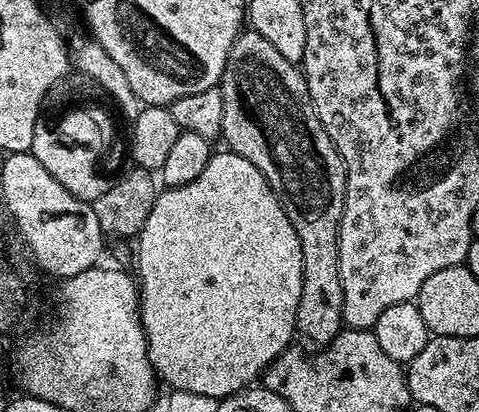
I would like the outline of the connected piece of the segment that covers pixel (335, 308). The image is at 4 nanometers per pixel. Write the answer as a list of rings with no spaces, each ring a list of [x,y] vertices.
[[[248,28],[240,33],[230,48],[226,68],[220,77],[222,92],[222,142],[233,154],[242,156],[262,172],[272,185],[276,197],[284,205],[294,232],[302,244],[302,296],[296,313],[296,333],[312,345],[312,348],[329,346],[340,335],[344,326],[342,312],[342,276],[340,275],[340,221],[344,211],[344,193],[348,173],[344,170],[344,158],[330,140],[318,112],[310,100],[303,69],[297,63],[286,60],[265,37]]]

